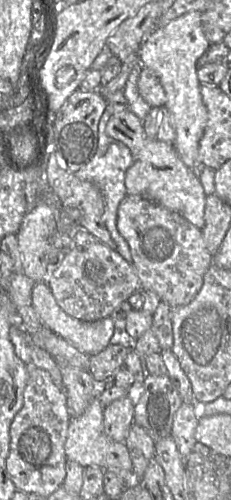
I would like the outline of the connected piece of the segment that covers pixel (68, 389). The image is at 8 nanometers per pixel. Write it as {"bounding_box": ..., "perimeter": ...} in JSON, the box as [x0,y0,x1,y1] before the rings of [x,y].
{"bounding_box":[57,364,108,416],"perimeter":[[[57,364],[62,375],[61,391],[66,396],[70,416],[80,416],[91,402],[98,398],[108,383],[95,380],[87,370]]]}

